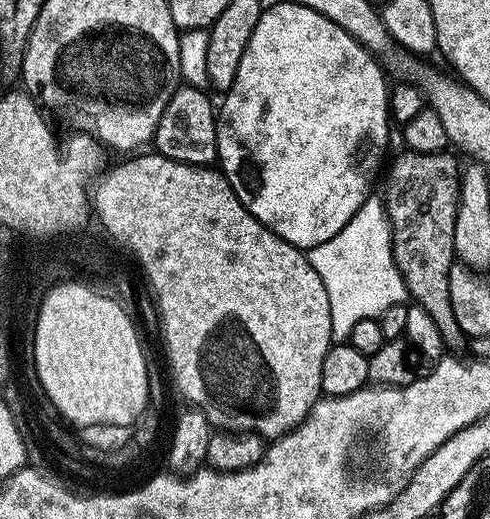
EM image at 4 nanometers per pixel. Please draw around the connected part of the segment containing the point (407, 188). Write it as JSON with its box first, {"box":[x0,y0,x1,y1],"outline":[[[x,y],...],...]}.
{"box":[383,150,471,354],"outline":[[[407,150],[404,153],[392,166],[383,194],[390,218],[394,261],[397,262],[408,295],[436,323],[444,349],[463,354],[471,342],[452,312],[448,280],[451,269],[457,264],[455,230],[461,198],[461,165],[449,152],[419,155]]]}

